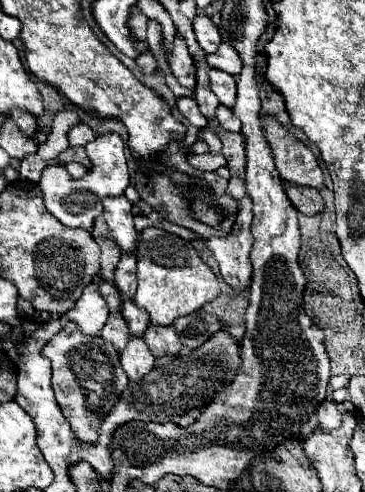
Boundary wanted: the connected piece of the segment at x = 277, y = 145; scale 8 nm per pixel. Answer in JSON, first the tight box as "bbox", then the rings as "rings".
{"bbox":[261,115,323,189],"rings":[[[263,115],[261,125],[281,179],[299,187],[321,189],[323,171],[313,151],[299,143],[273,115]]]}

